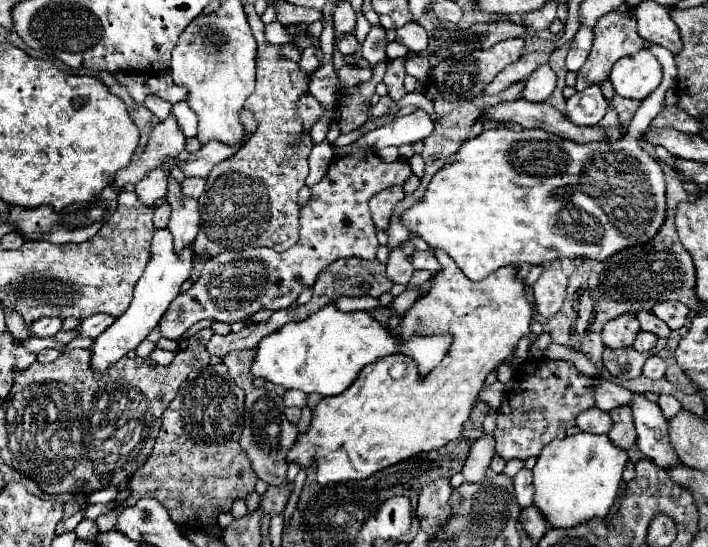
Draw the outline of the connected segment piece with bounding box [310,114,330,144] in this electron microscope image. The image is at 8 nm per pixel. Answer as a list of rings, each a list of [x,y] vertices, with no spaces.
[[[324,114],[324,118],[322,118],[320,122],[316,122],[316,124],[312,126],[312,130],[310,130],[310,136],[312,136],[314,144],[318,144],[318,142],[322,142],[322,140],[326,138],[328,126],[330,126],[330,118],[328,118],[328,114]]]

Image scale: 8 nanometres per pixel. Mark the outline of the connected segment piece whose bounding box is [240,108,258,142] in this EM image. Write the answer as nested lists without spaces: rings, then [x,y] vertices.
[[[242,108],[242,114],[240,114],[240,122],[242,122],[242,126],[244,126],[244,130],[246,130],[246,134],[244,134],[244,138],[242,138],[242,142],[258,128],[258,122],[256,122],[256,118],[254,118],[254,114],[250,114],[250,110],[246,110],[246,108]]]

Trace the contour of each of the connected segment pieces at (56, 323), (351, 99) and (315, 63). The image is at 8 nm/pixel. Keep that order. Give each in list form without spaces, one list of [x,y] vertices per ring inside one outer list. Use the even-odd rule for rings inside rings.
[[[40,318],[38,322],[32,322],[32,338],[54,336],[62,328],[62,322],[62,318]]]
[[[380,62],[372,70],[370,82],[364,82],[364,84],[354,86],[354,88],[344,88],[342,98],[338,102],[338,110],[340,110],[340,118],[342,118],[342,122],[338,124],[340,132],[348,134],[352,130],[358,130],[368,120],[366,106],[370,106],[370,98],[374,96],[374,88],[378,82],[382,82],[384,72],[386,72],[386,64]]]
[[[308,46],[308,48],[304,50],[304,54],[302,54],[300,68],[302,68],[304,72],[312,74],[318,66],[320,66],[320,60],[318,60],[318,56],[316,56],[316,48],[314,48],[314,46]]]

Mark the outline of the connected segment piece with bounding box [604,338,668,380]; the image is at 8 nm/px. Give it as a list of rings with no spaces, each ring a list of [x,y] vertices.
[[[659,338],[656,346],[650,352],[636,352],[634,348],[604,348],[604,368],[622,380],[632,380],[642,374],[642,366],[648,356],[658,354],[667,344],[667,338]]]

